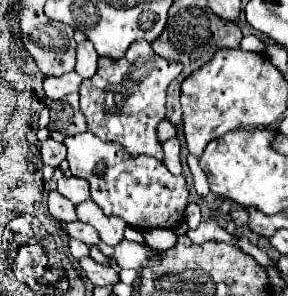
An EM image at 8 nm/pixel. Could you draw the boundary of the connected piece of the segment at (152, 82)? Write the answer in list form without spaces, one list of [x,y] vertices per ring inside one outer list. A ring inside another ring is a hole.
[[[144,40],[132,44],[128,48],[126,56],[114,60],[114,58],[98,58],[98,72],[96,76],[88,78],[80,86],[80,108],[86,116],[88,130],[96,134],[100,140],[112,140],[122,144],[132,156],[136,154],[148,154],[158,160],[162,160],[162,146],[156,138],[156,126],[166,118],[166,88],[168,84],[182,72],[180,64],[168,62],[162,56],[154,54],[152,46]]]

